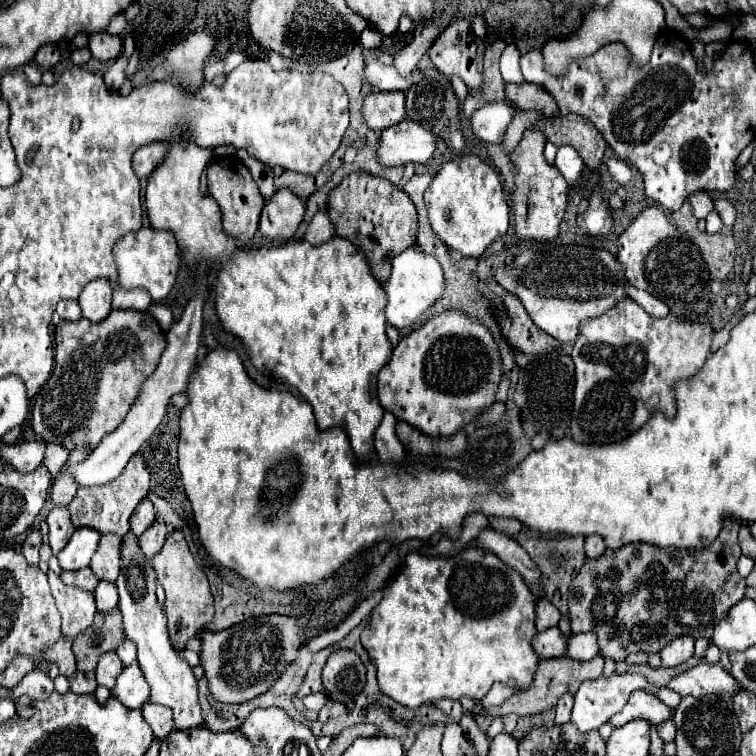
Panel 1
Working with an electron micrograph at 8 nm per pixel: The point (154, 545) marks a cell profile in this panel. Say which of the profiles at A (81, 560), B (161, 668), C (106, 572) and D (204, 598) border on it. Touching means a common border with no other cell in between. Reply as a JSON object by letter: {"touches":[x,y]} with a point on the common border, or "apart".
{"A":"apart","B":{"touches":[137,546]},"C":"apart","D":{"touches":[160,549]}}

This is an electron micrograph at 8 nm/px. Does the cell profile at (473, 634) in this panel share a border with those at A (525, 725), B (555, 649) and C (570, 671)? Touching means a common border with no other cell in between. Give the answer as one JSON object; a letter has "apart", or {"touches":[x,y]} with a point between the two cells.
{"A":"apart","B":{"touches":[533,648]},"C":{"touches":[532,679]}}

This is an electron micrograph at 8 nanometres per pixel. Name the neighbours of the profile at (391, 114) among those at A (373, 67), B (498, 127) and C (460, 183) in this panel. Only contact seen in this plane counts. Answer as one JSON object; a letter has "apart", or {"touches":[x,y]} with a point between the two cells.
{"A":{"touches":[388,90]},"B":"apart","C":"apart"}

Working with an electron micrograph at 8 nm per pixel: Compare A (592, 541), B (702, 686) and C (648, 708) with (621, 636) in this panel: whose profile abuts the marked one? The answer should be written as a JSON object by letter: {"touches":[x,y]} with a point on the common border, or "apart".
{"A":{"touches":[597,556]},"B":"apart","C":"apart"}

